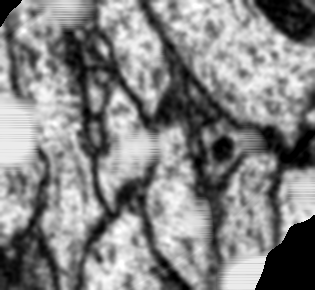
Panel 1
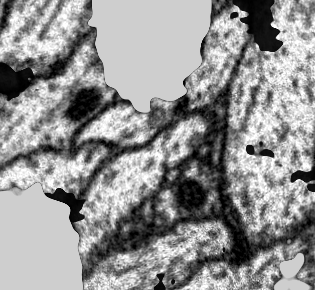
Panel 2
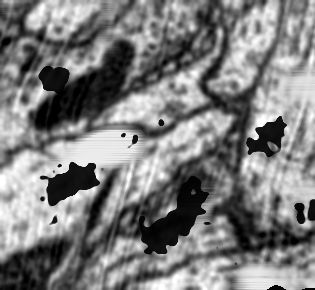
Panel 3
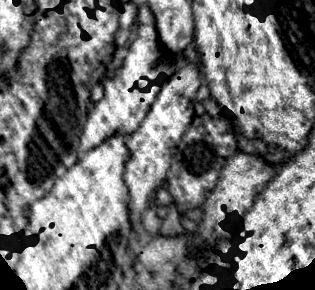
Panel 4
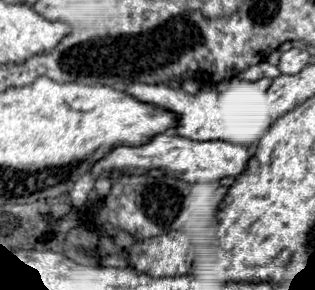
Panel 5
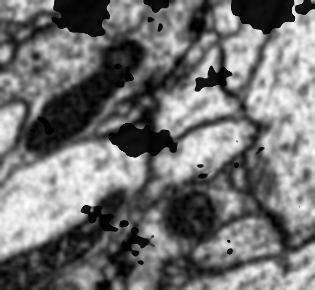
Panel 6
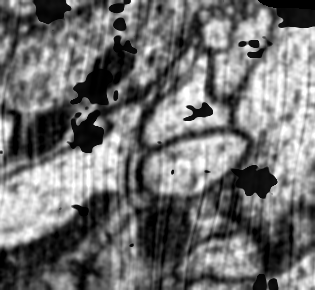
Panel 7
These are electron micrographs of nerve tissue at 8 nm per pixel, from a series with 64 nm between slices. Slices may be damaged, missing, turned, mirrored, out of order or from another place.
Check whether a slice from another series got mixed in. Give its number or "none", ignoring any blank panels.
none

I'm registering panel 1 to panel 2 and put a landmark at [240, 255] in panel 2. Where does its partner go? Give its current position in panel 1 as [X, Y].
[292, 138]

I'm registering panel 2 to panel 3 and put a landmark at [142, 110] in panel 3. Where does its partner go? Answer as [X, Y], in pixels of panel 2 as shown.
[127, 122]

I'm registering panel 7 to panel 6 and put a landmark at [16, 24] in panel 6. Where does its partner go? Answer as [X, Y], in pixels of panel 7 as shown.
[13, 21]

